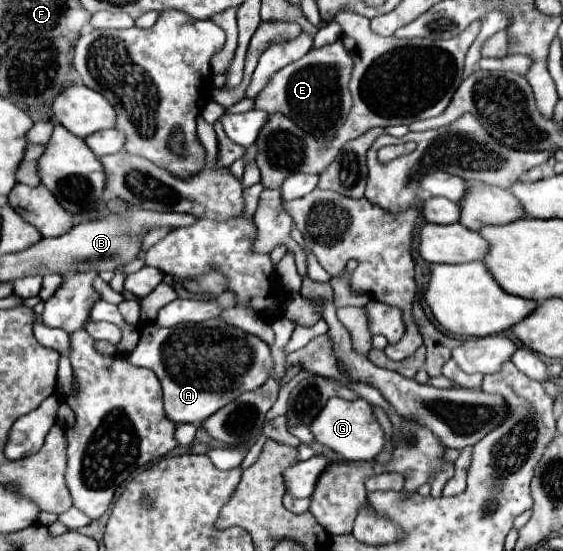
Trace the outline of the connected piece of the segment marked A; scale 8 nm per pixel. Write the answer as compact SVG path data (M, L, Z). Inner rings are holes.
M220 319L176 325L172 329L160 329L148 323L140 329L140 343L128 355L128 361L156 373L164 389L164 411L168 419L194 425L200 425L240 393L258 389L272 371L270 347Z

